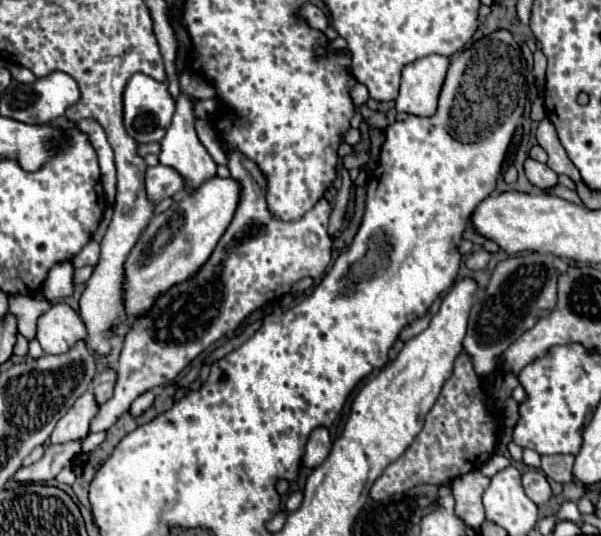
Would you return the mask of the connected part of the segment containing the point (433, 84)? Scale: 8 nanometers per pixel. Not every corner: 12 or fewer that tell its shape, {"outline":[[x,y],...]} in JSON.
{"outline":[[449,58],[405,66],[395,110],[433,116]]}

